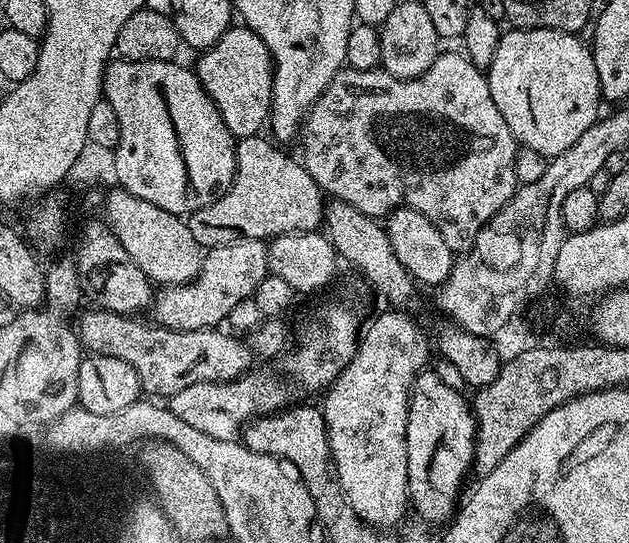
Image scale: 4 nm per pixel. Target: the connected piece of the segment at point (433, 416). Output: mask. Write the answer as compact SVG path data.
M433 371L420 373L411 388L407 412L409 505L414 512L415 509L419 512L421 520L440 526L454 518L464 492L463 480L467 472L472 472L475 463L475 414L463 395L460 390L445 387Z

